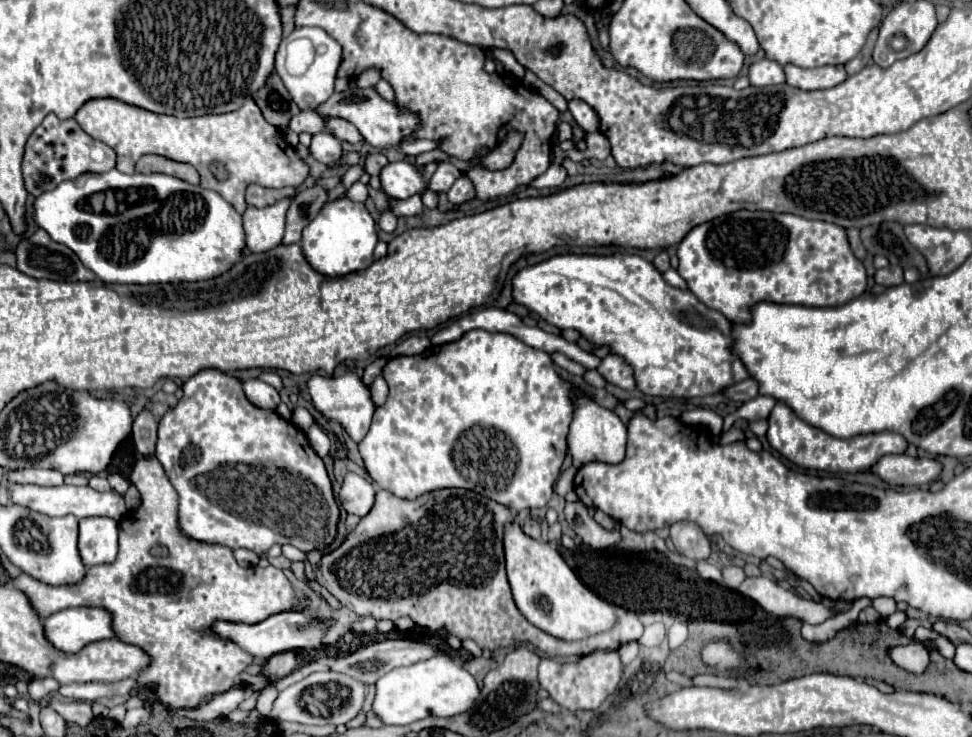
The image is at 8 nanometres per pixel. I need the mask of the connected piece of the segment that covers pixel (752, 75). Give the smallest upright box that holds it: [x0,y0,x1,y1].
[749,58,785,86]

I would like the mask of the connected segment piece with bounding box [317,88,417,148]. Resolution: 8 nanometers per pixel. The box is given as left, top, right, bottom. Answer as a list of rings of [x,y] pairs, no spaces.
[[[349,88],[343,92],[335,92],[327,102],[323,102],[321,106],[317,106],[317,112],[325,118],[345,118],[351,124],[357,126],[357,130],[361,132],[361,136],[365,138],[365,142],[369,142],[375,148],[383,148],[383,146],[397,146],[403,138],[407,138],[415,126],[417,126],[417,118],[413,114],[409,114],[407,110],[401,110],[397,104],[391,104],[387,100],[383,100],[375,88]]]

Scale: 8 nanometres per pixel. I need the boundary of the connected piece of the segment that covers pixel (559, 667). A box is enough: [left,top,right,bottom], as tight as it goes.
[539,650,623,710]

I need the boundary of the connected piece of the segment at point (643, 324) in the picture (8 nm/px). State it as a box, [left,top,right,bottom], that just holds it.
[513,254,749,398]

